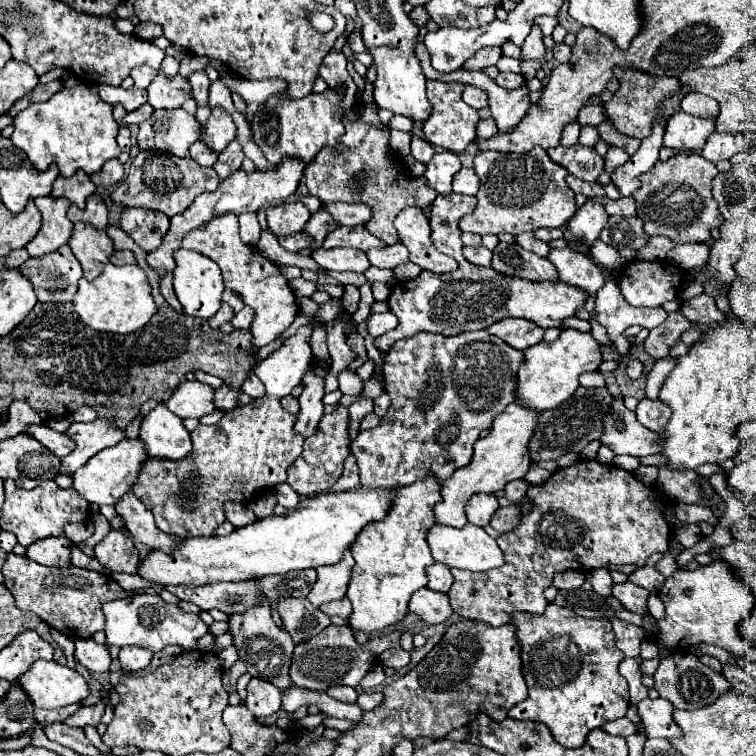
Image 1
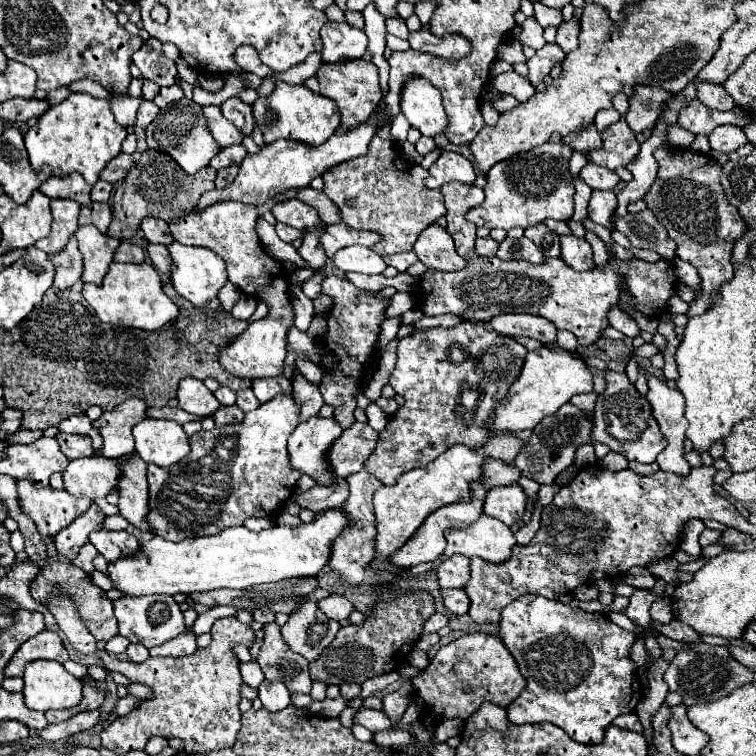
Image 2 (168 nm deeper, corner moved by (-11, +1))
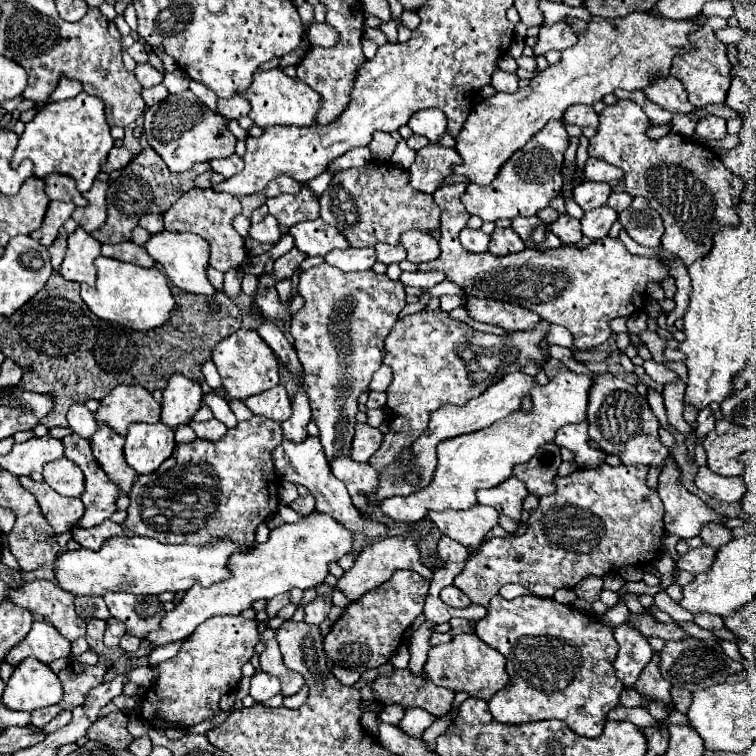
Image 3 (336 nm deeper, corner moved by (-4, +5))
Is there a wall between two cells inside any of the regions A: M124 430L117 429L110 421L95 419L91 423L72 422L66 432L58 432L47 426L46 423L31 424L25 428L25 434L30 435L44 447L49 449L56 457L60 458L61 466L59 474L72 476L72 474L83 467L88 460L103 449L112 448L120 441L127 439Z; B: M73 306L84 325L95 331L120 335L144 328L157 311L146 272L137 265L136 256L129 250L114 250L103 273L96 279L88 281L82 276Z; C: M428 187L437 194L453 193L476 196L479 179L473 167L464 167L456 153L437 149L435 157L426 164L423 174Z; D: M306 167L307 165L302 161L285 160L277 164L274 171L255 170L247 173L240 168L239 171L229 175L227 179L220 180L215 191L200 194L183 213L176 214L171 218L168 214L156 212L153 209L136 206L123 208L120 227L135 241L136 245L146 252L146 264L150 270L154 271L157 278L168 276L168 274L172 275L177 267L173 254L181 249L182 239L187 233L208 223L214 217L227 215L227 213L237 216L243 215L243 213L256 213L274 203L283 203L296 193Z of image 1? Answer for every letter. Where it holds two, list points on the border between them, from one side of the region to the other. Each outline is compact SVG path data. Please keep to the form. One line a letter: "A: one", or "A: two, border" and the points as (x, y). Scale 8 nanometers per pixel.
A: two, border (65, 432), (64, 434), (74, 444), (74, 447), (60, 458)
B: two, border (109, 262), (118, 265), (136, 264)
C: two, border (462, 165), (453, 175), (453, 192)
D: two, border (170, 218), (161, 243), (147, 254)

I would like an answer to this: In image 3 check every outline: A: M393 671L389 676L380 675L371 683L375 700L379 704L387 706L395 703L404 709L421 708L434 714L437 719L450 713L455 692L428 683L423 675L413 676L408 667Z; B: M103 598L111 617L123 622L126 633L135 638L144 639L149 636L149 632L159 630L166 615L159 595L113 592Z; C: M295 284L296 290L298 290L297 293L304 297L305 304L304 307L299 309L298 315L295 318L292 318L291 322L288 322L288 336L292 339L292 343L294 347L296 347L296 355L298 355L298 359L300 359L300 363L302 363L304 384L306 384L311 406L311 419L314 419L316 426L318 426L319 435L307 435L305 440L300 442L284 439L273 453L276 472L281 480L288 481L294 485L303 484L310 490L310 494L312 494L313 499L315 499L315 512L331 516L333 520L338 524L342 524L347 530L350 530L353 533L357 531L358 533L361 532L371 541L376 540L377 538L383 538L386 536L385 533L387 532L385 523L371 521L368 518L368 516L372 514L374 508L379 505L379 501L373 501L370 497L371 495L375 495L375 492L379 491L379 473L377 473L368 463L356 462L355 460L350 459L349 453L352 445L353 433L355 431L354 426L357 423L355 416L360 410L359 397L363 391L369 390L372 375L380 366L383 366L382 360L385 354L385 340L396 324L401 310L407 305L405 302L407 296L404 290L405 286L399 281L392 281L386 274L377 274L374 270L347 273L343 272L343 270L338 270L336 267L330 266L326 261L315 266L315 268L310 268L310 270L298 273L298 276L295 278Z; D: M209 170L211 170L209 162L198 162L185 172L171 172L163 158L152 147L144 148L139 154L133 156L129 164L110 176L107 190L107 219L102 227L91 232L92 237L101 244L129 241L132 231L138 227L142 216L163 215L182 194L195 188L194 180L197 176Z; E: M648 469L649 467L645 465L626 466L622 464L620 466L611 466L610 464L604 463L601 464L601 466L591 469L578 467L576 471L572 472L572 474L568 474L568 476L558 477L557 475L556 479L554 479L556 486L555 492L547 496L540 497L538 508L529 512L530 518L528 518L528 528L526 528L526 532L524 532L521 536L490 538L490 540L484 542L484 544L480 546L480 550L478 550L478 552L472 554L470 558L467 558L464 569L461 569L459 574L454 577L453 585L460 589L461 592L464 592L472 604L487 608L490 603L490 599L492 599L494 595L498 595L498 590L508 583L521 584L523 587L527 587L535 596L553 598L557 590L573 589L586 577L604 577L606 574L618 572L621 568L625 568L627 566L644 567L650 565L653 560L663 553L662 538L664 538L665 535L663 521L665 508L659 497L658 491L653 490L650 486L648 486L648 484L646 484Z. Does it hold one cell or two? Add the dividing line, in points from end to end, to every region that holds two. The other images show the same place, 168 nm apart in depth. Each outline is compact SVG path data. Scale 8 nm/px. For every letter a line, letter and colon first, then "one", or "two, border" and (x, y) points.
A: one
B: one
C: two, border (319, 435), (318, 439), (331, 472), (343, 483), (351, 503), (367, 517)
D: one
E: one

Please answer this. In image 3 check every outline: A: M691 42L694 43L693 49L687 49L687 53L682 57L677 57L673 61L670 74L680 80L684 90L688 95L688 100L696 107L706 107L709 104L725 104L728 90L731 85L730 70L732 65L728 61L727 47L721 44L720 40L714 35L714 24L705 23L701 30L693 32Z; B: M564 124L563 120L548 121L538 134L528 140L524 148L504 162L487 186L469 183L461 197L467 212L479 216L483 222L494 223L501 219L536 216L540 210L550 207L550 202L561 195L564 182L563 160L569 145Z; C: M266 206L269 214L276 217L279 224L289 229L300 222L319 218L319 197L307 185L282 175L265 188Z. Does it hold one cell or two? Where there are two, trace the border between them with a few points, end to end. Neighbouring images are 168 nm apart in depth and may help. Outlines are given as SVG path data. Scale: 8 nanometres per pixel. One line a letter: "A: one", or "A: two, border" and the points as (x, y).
A: one
B: one
C: two, border (303, 184), (298, 193), (278, 193), (267, 199)

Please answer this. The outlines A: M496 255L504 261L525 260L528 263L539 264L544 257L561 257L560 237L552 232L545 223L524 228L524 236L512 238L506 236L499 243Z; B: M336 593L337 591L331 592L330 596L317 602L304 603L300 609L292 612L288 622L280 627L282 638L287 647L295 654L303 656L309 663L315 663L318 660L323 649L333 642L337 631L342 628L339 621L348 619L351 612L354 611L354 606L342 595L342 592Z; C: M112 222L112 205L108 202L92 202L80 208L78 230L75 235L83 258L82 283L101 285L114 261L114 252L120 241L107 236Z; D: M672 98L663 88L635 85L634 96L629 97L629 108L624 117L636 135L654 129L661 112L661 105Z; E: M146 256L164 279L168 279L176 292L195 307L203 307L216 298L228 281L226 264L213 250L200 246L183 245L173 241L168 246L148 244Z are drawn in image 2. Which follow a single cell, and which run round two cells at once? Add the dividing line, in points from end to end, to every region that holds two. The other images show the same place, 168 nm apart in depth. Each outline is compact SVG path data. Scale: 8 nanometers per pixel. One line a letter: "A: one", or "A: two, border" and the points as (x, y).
A: two, border (524, 236), (538, 248), (543, 257)
B: two, border (316, 602), (317, 606), (326, 615), (338, 621)
C: two, border (78, 226), (92, 223), (100, 231), (106, 233)
D: one
E: two, border (166, 246), (171, 260), (168, 278)

